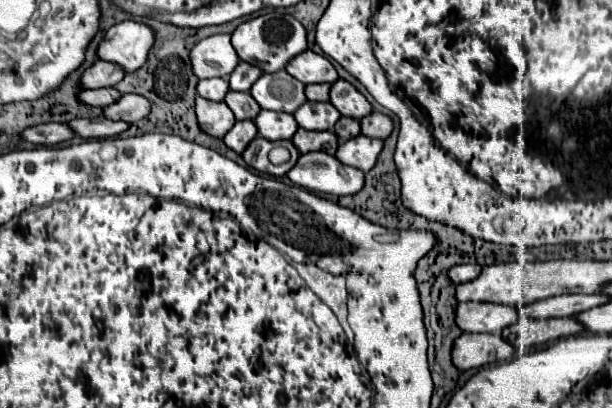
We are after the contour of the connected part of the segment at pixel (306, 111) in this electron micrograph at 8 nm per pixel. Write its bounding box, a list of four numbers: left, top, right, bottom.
[293,100,341,130]

